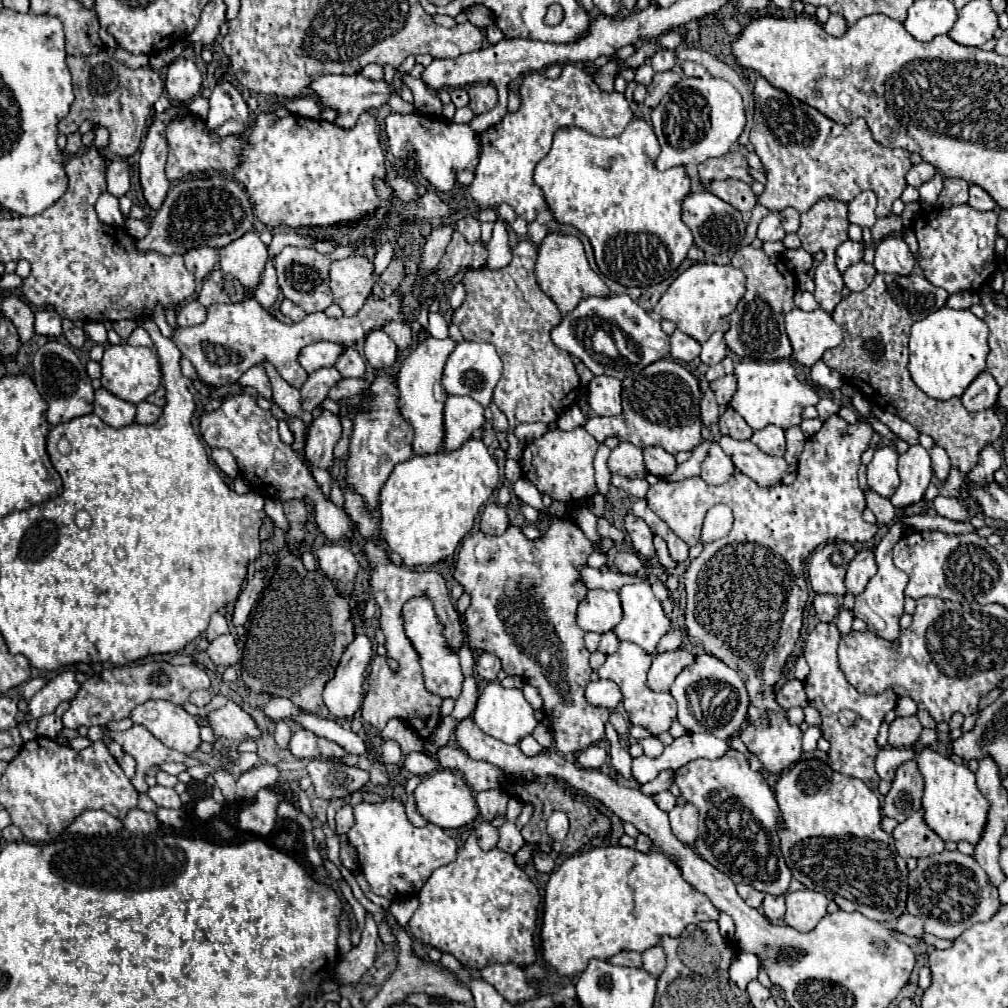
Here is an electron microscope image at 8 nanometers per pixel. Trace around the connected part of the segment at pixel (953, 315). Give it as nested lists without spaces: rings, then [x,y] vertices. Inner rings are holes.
[[[941,307],[939,311],[927,315],[925,319],[913,323],[909,333],[909,375],[915,385],[929,397],[945,401],[951,397],[961,397],[969,383],[985,371],[985,357],[989,327],[985,321],[977,319],[969,309],[957,311]]]

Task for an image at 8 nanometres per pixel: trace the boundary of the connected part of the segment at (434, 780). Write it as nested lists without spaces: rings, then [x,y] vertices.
[[[437,769],[431,775],[427,775],[415,789],[415,801],[417,801],[417,811],[423,815],[423,819],[441,829],[463,827],[475,821],[479,815],[473,791],[467,787],[467,783],[461,777],[457,777],[455,771],[449,769]]]

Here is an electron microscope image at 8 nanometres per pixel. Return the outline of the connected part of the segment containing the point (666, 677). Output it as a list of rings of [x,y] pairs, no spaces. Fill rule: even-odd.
[[[683,647],[655,655],[651,669],[649,669],[647,685],[653,691],[669,691],[675,677],[693,661],[695,661],[695,653],[691,653],[689,649],[683,649]]]

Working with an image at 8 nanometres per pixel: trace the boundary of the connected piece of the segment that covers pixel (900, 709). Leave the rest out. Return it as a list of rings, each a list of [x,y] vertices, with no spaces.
[[[901,697],[899,701],[897,701],[897,707],[895,707],[895,713],[899,715],[899,717],[907,717],[907,715],[915,715],[917,713],[917,703],[911,699],[911,697]]]

